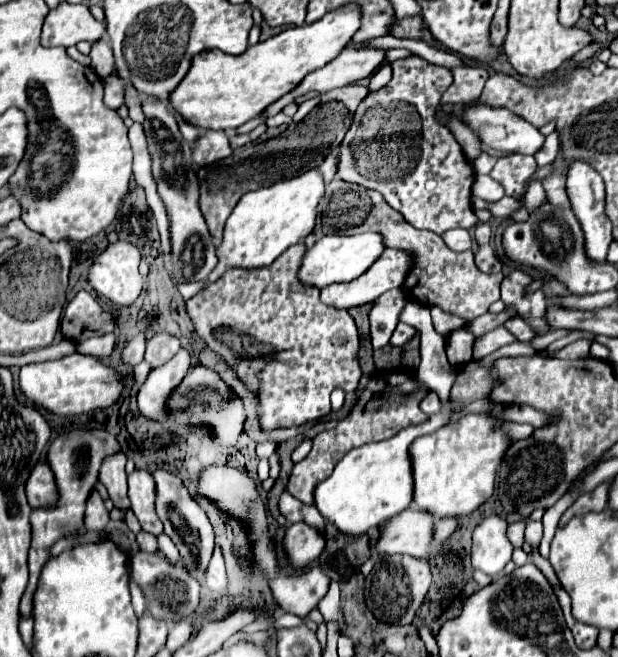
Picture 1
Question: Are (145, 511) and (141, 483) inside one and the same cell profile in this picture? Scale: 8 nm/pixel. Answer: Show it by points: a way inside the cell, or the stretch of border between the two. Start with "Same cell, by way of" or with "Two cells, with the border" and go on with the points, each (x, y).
Same cell, by way of (143, 497)

